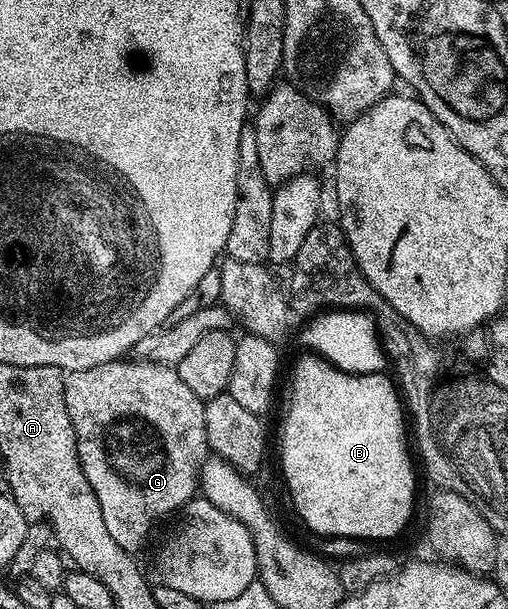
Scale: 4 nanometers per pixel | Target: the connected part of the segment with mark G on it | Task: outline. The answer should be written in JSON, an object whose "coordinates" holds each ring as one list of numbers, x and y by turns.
{"coordinates":[[117,360,98,364,94,368,85,370,69,370,64,379,66,392,66,412,74,424,74,436,78,448,78,460,82,464,82,472,86,472,86,480,90,480,90,488,94,488,94,496,98,498,98,508,102,508,102,520,106,523,106,532,116,541,123,550,137,552,144,546,152,525,159,518,167,514,183,511,193,498,197,497,200,484,200,469,210,457,208,441,206,440,206,416,204,415,205,399,199,398,190,387,186,385,182,376,171,366,164,366,161,362,141,362,139,360]]}

